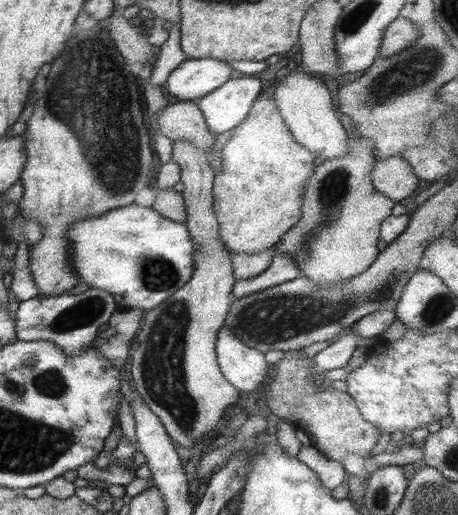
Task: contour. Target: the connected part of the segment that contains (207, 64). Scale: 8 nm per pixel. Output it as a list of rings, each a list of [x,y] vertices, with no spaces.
[[[188,59],[169,73],[162,89],[171,100],[200,99],[221,87],[233,70],[223,60]]]

